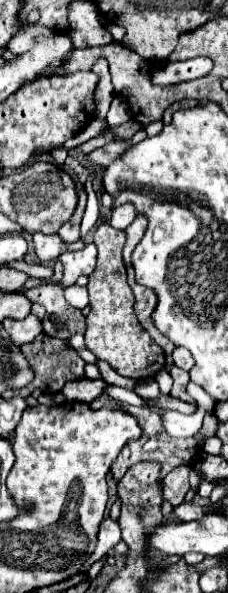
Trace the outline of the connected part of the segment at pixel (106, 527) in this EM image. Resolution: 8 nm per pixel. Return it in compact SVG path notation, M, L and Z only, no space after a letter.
M106 518L102 524L100 524L100 534L98 534L98 544L94 548L94 552L86 558L86 562L80 566L80 572L86 572L96 560L100 560L108 550L112 550L118 542L120 542L120 528L118 528L118 522L112 522L110 518Z

